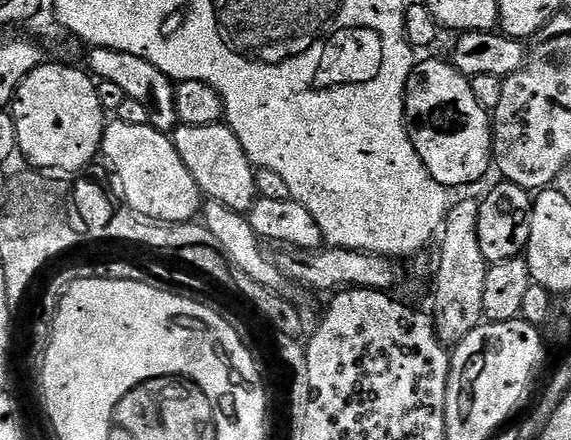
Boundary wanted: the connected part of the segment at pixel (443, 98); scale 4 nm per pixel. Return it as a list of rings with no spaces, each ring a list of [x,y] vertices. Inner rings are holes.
[[[448,59],[425,60],[414,63],[413,73],[407,78],[405,87],[405,125],[411,138],[411,146],[415,146],[415,154],[423,158],[423,166],[427,166],[427,174],[435,178],[435,182],[444,188],[456,190],[468,184],[477,184],[491,172],[493,161],[493,125],[490,113],[479,106],[475,98],[475,90],[469,85],[470,77],[463,75]]]

